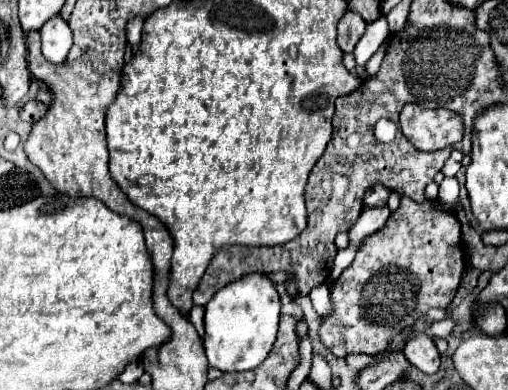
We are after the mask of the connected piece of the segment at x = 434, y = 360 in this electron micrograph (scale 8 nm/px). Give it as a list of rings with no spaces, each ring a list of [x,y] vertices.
[[[416,332],[414,338],[406,342],[404,356],[412,366],[422,370],[424,374],[434,374],[440,366],[440,354],[438,354],[432,338],[424,332]]]

